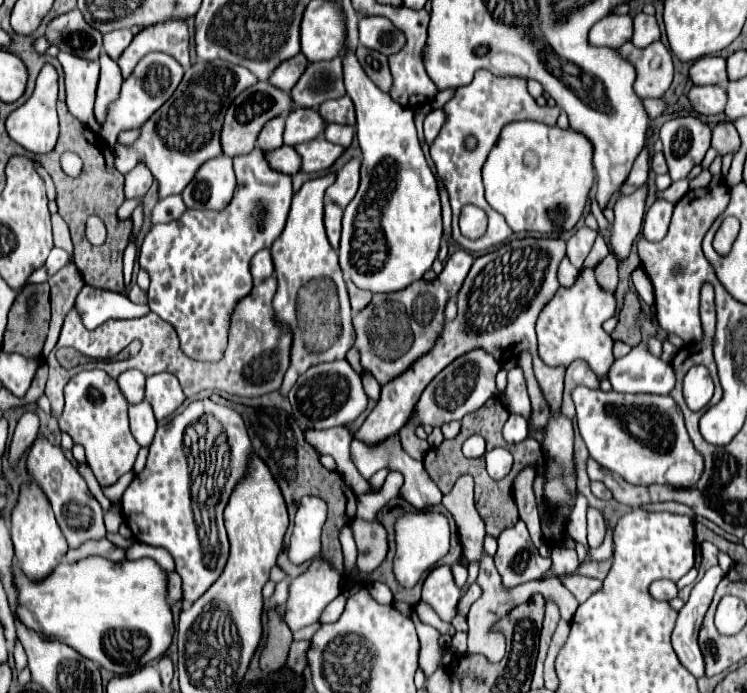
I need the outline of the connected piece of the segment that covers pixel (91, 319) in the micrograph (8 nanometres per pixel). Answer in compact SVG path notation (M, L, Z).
M84 285L76 297L76 309L88 329L96 329L108 319L136 319L150 311L148 305L132 303L126 293L104 291L90 285Z

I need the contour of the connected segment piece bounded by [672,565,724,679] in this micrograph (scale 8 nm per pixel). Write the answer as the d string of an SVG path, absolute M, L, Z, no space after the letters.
M716 565L710 567L704 577L694 585L690 599L686 605L678 611L678 621L672 633L672 647L680 659L680 663L696 677L704 677L704 655L698 645L698 631L700 623L704 621L704 615L712 603L714 591L724 577L724 571Z

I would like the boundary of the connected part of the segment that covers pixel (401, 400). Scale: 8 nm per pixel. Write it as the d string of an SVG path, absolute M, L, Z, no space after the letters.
M514 239L508 245L500 247L498 251L486 253L476 257L462 289L458 295L458 317L454 321L446 321L444 331L436 343L436 347L420 357L406 373L390 381L382 387L380 401L368 415L368 419L362 423L362 427L356 431L354 439L360 439L364 445L368 443L382 443L384 439L398 433L404 423L408 421L416 399L420 399L426 385L456 357L482 347L488 353L494 355L496 361L506 361L512 357L518 357L524 349L528 349L534 357L534 373L540 383L540 389L550 403L554 417L546 425L546 451L560 461L566 467L566 485L572 489L572 443L574 443L574 431L572 423L558 415L558 407L562 401L562 383L564 383L564 369L552 369L544 365L536 355L536 319L542 307L554 297L558 285L556 269L562 257L566 255L566 243L562 239Z

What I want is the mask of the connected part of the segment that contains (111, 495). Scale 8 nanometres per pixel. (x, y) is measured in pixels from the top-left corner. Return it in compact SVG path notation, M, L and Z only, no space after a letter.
M126 473L126 475L122 475L122 479L118 479L114 485L102 487L102 491L104 491L104 495L106 495L114 505L118 505L118 503L120 503L120 499L122 499L124 489L130 485L130 481L132 481L132 479L134 479L134 475L132 475L132 473Z

